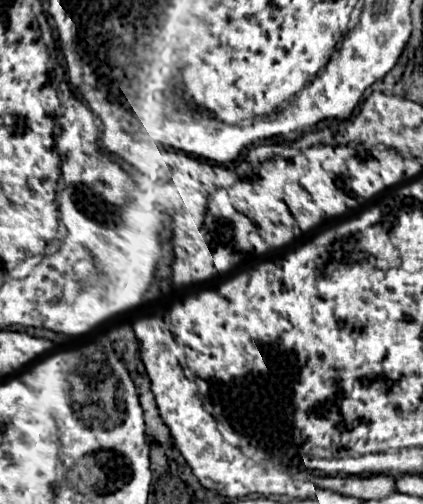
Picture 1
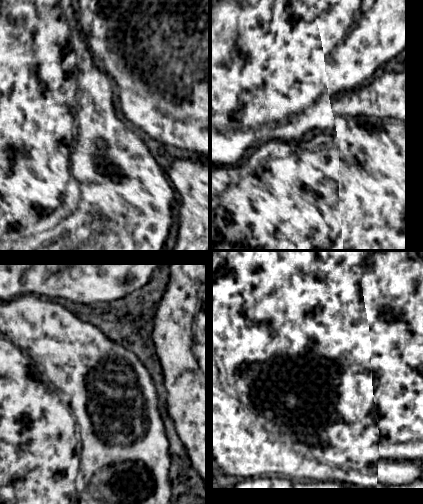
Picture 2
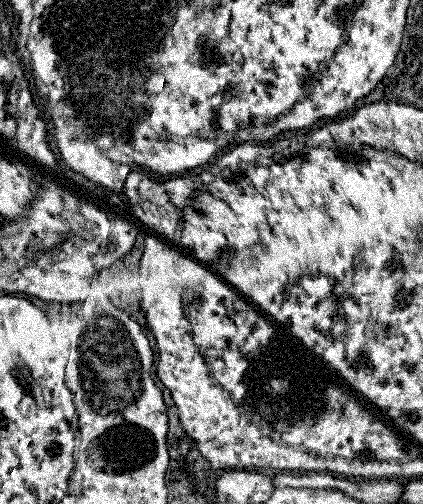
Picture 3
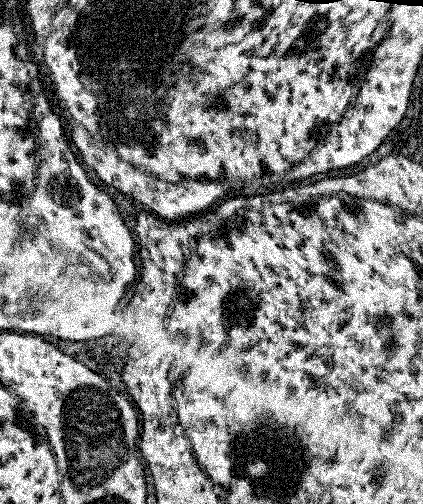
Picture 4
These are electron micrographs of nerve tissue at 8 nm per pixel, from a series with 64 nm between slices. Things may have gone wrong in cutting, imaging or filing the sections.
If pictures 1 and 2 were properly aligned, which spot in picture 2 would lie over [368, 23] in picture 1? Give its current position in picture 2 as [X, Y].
[384, 0]

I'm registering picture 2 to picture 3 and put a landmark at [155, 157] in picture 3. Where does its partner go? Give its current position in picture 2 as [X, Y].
[197, 150]

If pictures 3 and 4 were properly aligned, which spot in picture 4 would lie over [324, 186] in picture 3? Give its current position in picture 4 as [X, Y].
[329, 237]

